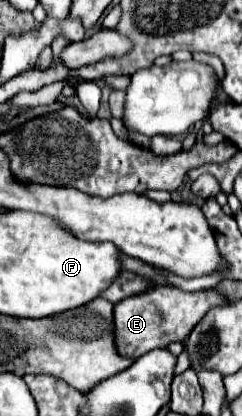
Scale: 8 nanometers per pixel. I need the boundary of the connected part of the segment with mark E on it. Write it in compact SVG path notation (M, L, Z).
M154 287L142 295L134 295L130 299L124 299L120 303L116 303L114 309L114 329L116 329L116 349L118 355L130 357L130 359L138 359L140 355L156 349L156 347L166 347L168 343L174 341L184 341L190 331L196 327L196 323L212 309L212 307L222 307L226 305L226 297L222 297L216 291L196 291L196 293L188 293L182 291L178 287Z

